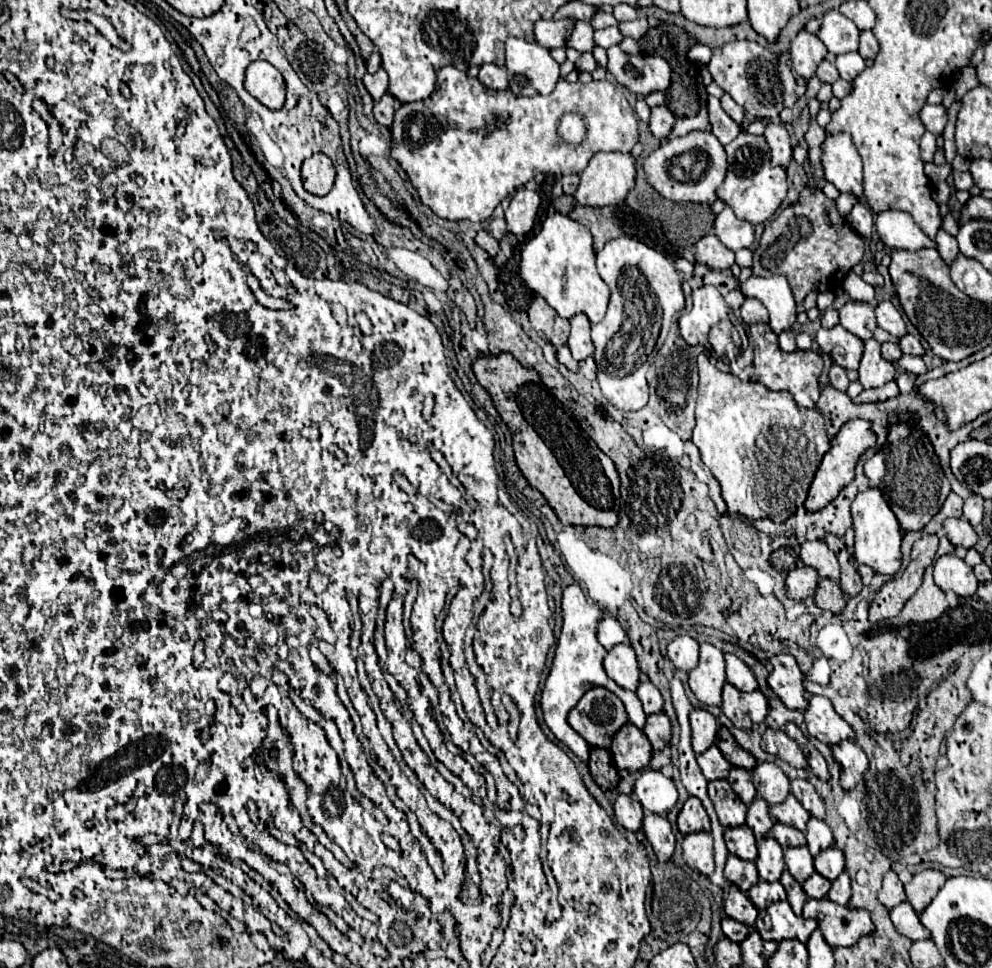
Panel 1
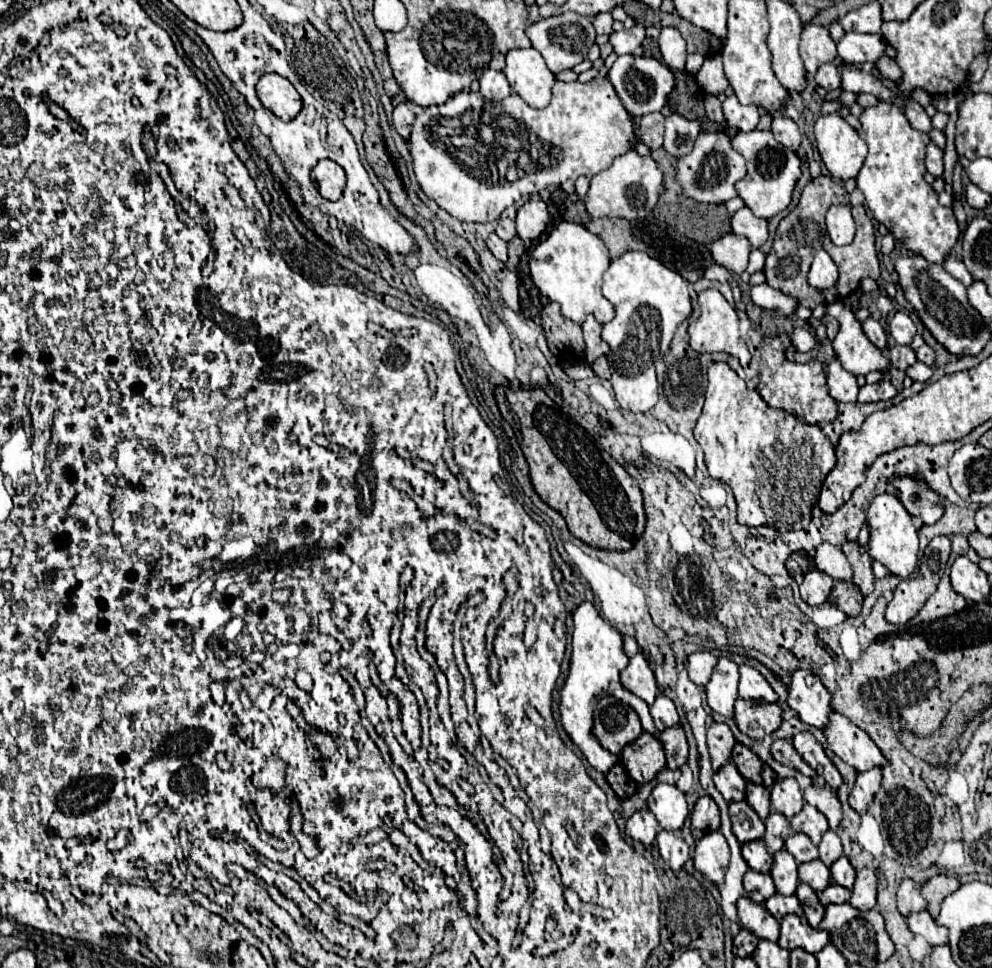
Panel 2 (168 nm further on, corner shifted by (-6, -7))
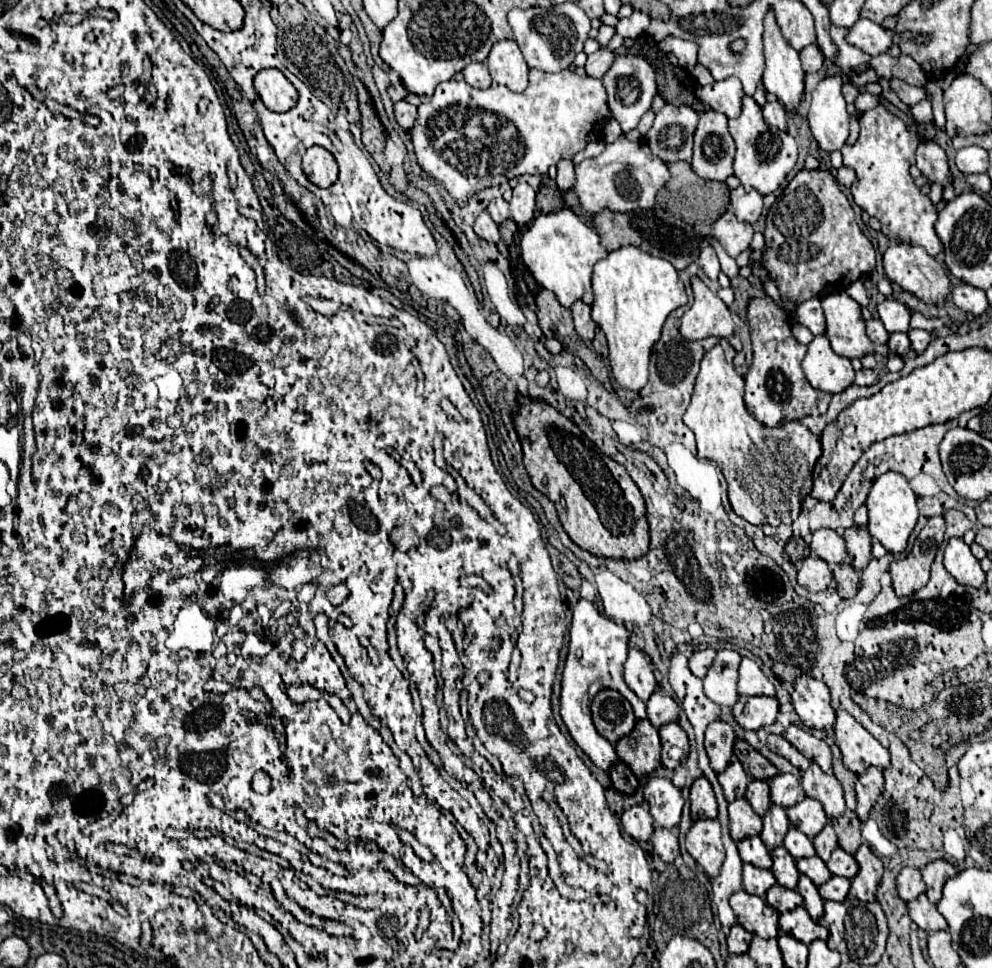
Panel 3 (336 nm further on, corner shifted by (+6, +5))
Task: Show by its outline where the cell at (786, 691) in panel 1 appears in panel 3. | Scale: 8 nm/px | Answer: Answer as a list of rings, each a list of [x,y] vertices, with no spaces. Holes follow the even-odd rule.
[[[799,676],[791,694],[795,712],[807,728],[831,730],[835,724],[835,710],[829,702],[829,690],[821,680]]]

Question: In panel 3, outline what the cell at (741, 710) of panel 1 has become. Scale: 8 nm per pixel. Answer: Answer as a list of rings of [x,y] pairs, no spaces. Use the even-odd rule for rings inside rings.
[[[741,696],[737,704],[733,706],[733,716],[737,724],[745,730],[759,730],[763,726],[769,726],[775,722],[779,712],[777,698],[765,698],[765,696]]]

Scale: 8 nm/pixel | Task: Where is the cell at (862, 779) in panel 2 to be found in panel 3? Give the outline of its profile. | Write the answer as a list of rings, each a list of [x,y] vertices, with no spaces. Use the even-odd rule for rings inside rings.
[[[871,766],[865,776],[857,778],[855,790],[857,790],[857,816],[861,822],[865,822],[869,818],[869,812],[875,808],[879,796],[885,790],[883,772]]]

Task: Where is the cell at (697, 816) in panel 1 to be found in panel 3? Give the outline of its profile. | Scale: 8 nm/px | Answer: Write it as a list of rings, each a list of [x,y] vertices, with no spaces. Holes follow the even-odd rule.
[[[705,776],[697,778],[691,786],[691,818],[717,818],[717,800],[715,792]]]

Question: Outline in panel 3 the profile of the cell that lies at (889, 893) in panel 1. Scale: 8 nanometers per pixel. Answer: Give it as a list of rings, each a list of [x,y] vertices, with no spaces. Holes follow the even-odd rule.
[[[903,868],[897,876],[897,892],[899,896],[909,902],[913,898],[917,898],[919,894],[923,894],[927,890],[919,868]]]

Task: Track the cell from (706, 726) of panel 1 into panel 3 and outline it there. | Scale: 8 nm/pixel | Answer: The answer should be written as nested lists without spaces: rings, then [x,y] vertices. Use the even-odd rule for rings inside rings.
[[[723,720],[713,722],[709,726],[709,730],[705,732],[705,750],[709,754],[709,760],[711,760],[711,766],[715,772],[723,772],[729,766],[735,740],[737,740],[737,736],[735,736],[733,728]]]

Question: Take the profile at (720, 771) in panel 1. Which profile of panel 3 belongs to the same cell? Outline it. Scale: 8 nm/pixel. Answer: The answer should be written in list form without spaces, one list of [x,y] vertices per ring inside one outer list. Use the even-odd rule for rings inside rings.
[[[733,758],[733,762],[729,764],[729,770],[725,770],[725,774],[719,774],[719,784],[723,786],[727,802],[743,798],[749,782],[751,782],[751,778],[747,778],[747,774],[737,758]]]

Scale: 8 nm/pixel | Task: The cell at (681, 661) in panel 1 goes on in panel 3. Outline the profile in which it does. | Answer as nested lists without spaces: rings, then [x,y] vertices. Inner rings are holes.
[[[705,648],[705,650],[699,650],[699,652],[695,652],[691,658],[689,658],[689,668],[691,668],[691,672],[695,674],[695,676],[699,676],[699,678],[703,678],[705,674],[707,674],[707,670],[709,670],[709,666],[713,664],[713,658],[715,658],[715,650],[713,648]]]

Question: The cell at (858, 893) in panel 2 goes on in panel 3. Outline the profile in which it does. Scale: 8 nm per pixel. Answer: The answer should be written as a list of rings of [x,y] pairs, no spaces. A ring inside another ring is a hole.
[[[863,844],[857,854],[855,854],[861,870],[857,874],[857,878],[851,880],[851,892],[849,896],[861,900],[861,902],[875,902],[875,892],[877,892],[877,886],[881,884],[881,878],[883,878],[883,862],[879,856],[873,854],[873,850]]]

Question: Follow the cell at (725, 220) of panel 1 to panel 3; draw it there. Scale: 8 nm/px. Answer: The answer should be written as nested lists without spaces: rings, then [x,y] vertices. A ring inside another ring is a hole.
[[[737,186],[731,192],[731,210],[733,214],[737,214],[737,218],[741,218],[743,222],[757,222],[761,212],[763,212],[763,196],[757,190],[745,192],[743,186]]]

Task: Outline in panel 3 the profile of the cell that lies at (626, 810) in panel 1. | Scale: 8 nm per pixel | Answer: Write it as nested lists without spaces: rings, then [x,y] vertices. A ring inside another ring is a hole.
[[[645,804],[641,806],[633,806],[629,810],[623,812],[621,816],[621,826],[623,830],[635,838],[635,840],[643,840],[647,842],[655,830],[655,822],[653,822],[653,816],[649,814],[649,808]]]

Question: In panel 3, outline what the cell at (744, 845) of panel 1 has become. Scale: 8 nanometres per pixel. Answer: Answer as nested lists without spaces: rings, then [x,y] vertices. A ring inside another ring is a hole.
[[[753,836],[753,838],[745,838],[737,844],[739,848],[739,854],[743,858],[743,862],[749,862],[757,868],[771,868],[773,860],[771,860],[771,854],[769,850],[765,848],[765,844],[761,842],[759,836]]]

